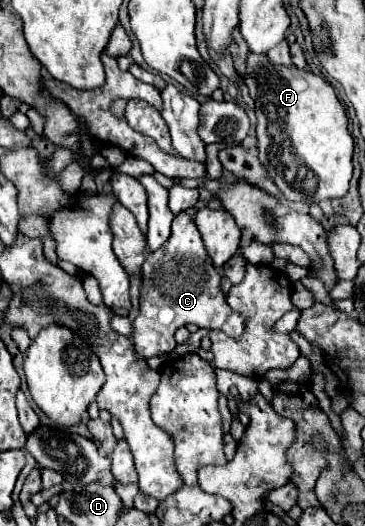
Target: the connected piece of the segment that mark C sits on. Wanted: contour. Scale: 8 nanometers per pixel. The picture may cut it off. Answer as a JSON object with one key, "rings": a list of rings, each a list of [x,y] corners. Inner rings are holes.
{"rings":[[[187,213],[175,215],[169,241],[165,241],[157,253],[147,253],[139,301],[141,307],[133,321],[131,341],[137,355],[143,359],[171,353],[177,347],[175,331],[189,323],[205,329],[221,329],[227,335],[241,335],[243,331],[243,319],[225,303],[219,271],[209,263],[201,235]]]}

